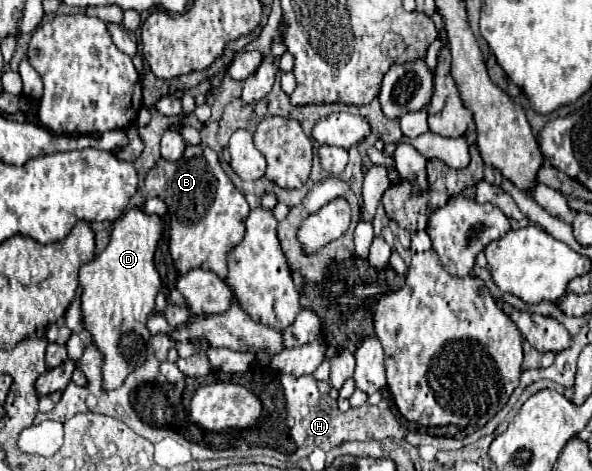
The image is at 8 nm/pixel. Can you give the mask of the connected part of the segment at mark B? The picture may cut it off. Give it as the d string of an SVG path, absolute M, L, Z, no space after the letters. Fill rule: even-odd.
M200 143L196 147L188 145L184 155L178 161L158 159L156 165L146 175L146 195L148 197L160 197L168 207L168 215L170 215L168 251L170 251L170 257L174 261L174 267L178 269L178 273L186 275L190 269L202 267L202 269L216 273L224 281L228 277L228 267L226 267L228 251L242 241L244 231L246 231L244 221L246 221L250 209L248 209L244 195L234 187L234 183L224 173L224 169L218 161L218 155L210 147Z

